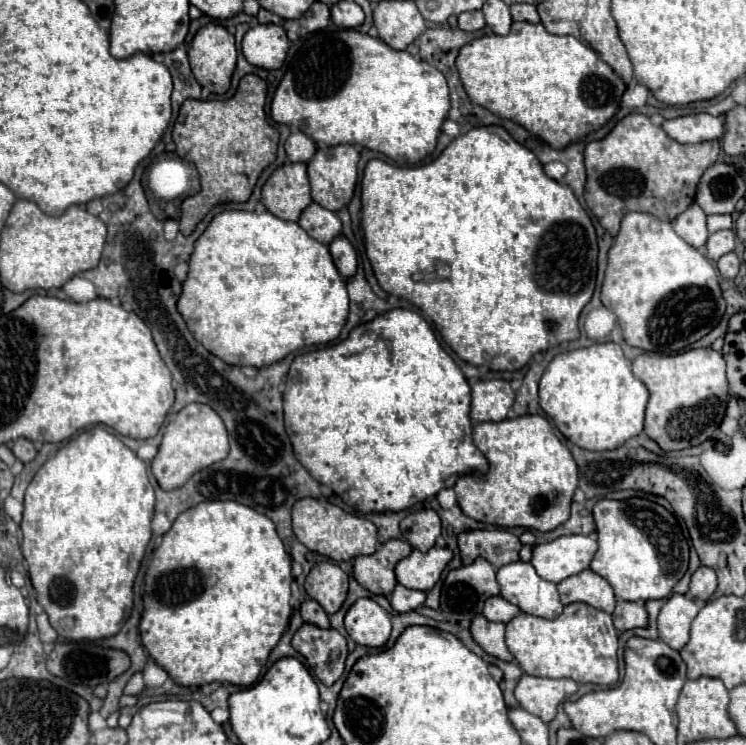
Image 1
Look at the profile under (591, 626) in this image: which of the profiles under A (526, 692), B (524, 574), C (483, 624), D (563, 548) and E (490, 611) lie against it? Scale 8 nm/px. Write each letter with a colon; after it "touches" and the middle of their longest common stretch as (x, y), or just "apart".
A: touches (551, 677)
B: touches (542, 616)
C: touches (506, 644)
D: apart
E: touches (512, 616)

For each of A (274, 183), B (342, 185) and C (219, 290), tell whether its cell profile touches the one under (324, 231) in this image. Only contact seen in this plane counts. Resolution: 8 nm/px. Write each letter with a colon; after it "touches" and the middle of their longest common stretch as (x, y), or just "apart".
A: touches (303, 209)
B: touches (324, 206)
C: touches (311, 236)

